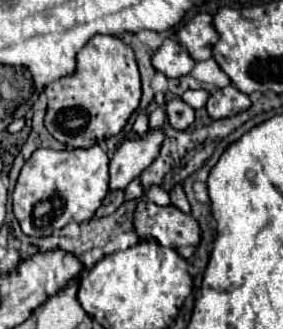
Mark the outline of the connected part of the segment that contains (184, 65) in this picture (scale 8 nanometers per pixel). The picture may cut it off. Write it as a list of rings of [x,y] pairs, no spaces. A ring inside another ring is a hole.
[[[167,38],[163,46],[153,54],[153,66],[155,70],[163,72],[167,78],[179,78],[191,72],[195,60],[177,40]]]

